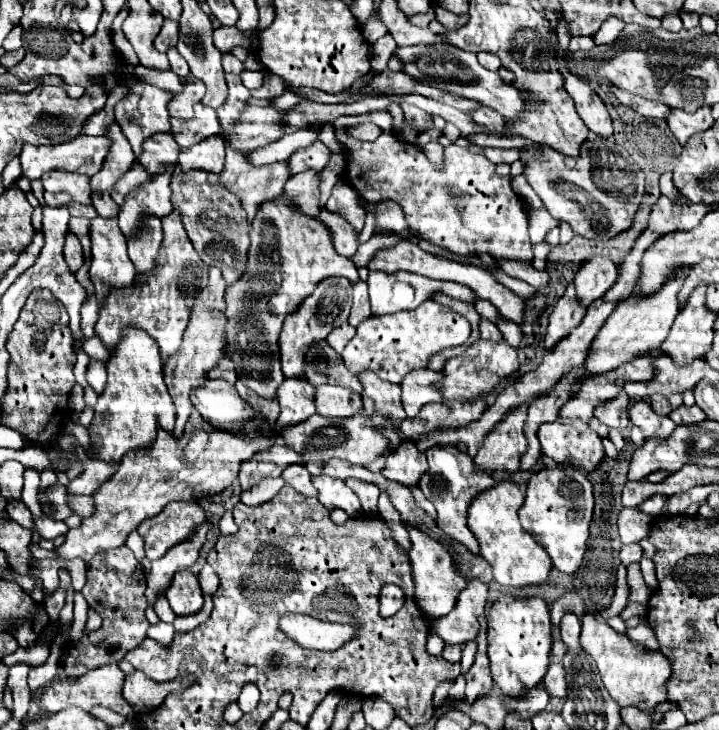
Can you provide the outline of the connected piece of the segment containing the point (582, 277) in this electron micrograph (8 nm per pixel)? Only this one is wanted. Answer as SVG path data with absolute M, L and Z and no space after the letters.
M584 261L574 277L578 299L584 307L588 307L592 301L600 299L616 281L618 267L612 265L612 261Z

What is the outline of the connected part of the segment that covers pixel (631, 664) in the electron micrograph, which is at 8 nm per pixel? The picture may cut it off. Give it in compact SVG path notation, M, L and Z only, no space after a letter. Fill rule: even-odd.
M584 613L582 615L582 633L580 633L582 649L596 661L604 687L608 689L610 697L620 705L634 705L642 711L650 711L656 703L666 701L666 679L670 677L672 669L668 659L662 653L648 653L640 645L634 645L626 635L616 633L606 625L604 619Z

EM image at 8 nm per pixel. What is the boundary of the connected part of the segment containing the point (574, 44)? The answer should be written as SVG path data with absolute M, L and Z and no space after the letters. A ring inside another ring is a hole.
M572 37L570 39L570 51L592 51L596 47L594 37Z

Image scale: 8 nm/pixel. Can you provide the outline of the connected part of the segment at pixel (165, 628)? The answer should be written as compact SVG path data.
M156 623L156 625L150 625L148 637L152 637L152 639L158 641L158 643L164 643L164 645L168 643L168 645L170 645L170 641L172 641L172 637L174 637L174 627L168 625L168 623Z

